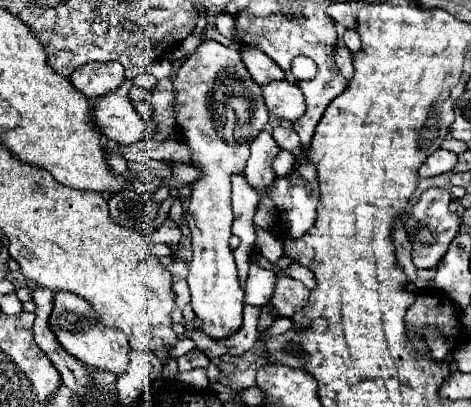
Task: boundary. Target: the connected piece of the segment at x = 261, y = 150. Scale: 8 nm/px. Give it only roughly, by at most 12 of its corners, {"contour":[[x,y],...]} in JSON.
{"contour":[[261,131],[251,143],[245,179],[255,189],[277,179],[273,159],[279,145]]}

